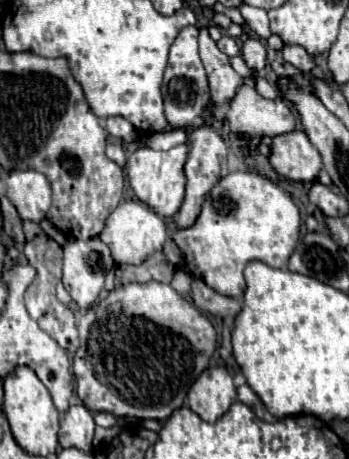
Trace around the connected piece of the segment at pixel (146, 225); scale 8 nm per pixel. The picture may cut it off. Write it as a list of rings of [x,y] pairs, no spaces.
[[[122,201],[106,219],[106,225],[100,233],[100,239],[110,247],[112,257],[114,257],[115,267],[118,265],[136,265],[142,263],[148,255],[152,255],[154,251],[162,251],[168,233],[166,233],[166,225],[162,221],[162,217],[158,217],[154,213],[154,209],[150,209],[146,203],[142,201]]]

